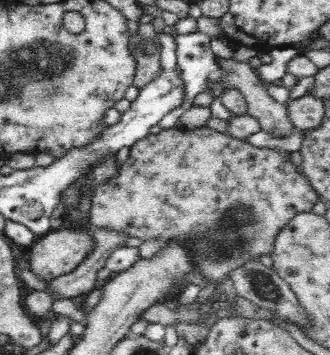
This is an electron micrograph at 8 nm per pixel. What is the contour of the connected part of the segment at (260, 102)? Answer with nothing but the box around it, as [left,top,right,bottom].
[206,58,296,137]

